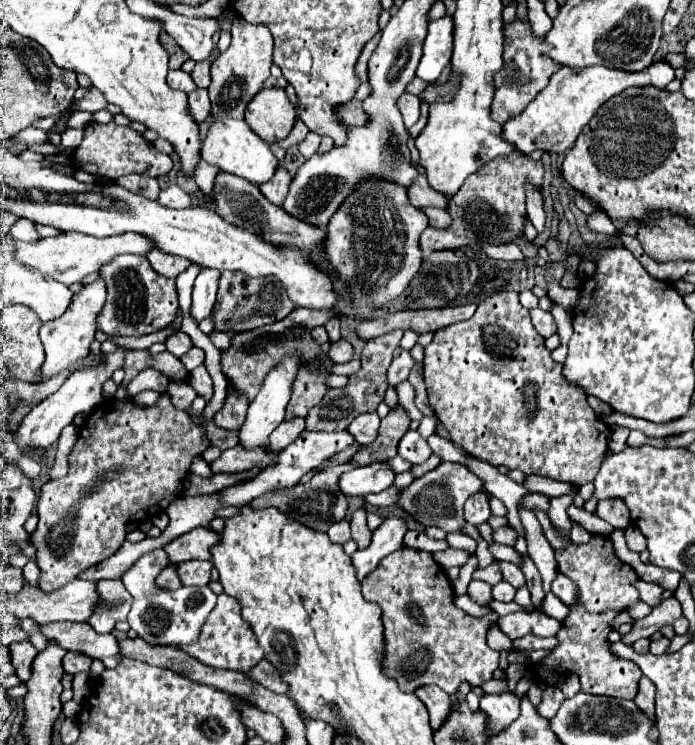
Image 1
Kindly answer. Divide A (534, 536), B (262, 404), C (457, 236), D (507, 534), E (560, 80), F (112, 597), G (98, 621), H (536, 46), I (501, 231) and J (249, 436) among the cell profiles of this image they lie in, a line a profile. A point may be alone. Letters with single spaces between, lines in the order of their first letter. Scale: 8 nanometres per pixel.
A
B J
C I
D
E
F G
H

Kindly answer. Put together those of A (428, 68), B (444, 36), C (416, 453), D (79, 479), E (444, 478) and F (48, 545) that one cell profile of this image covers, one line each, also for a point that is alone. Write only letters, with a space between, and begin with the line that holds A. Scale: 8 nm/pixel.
A B
C
D F
E

